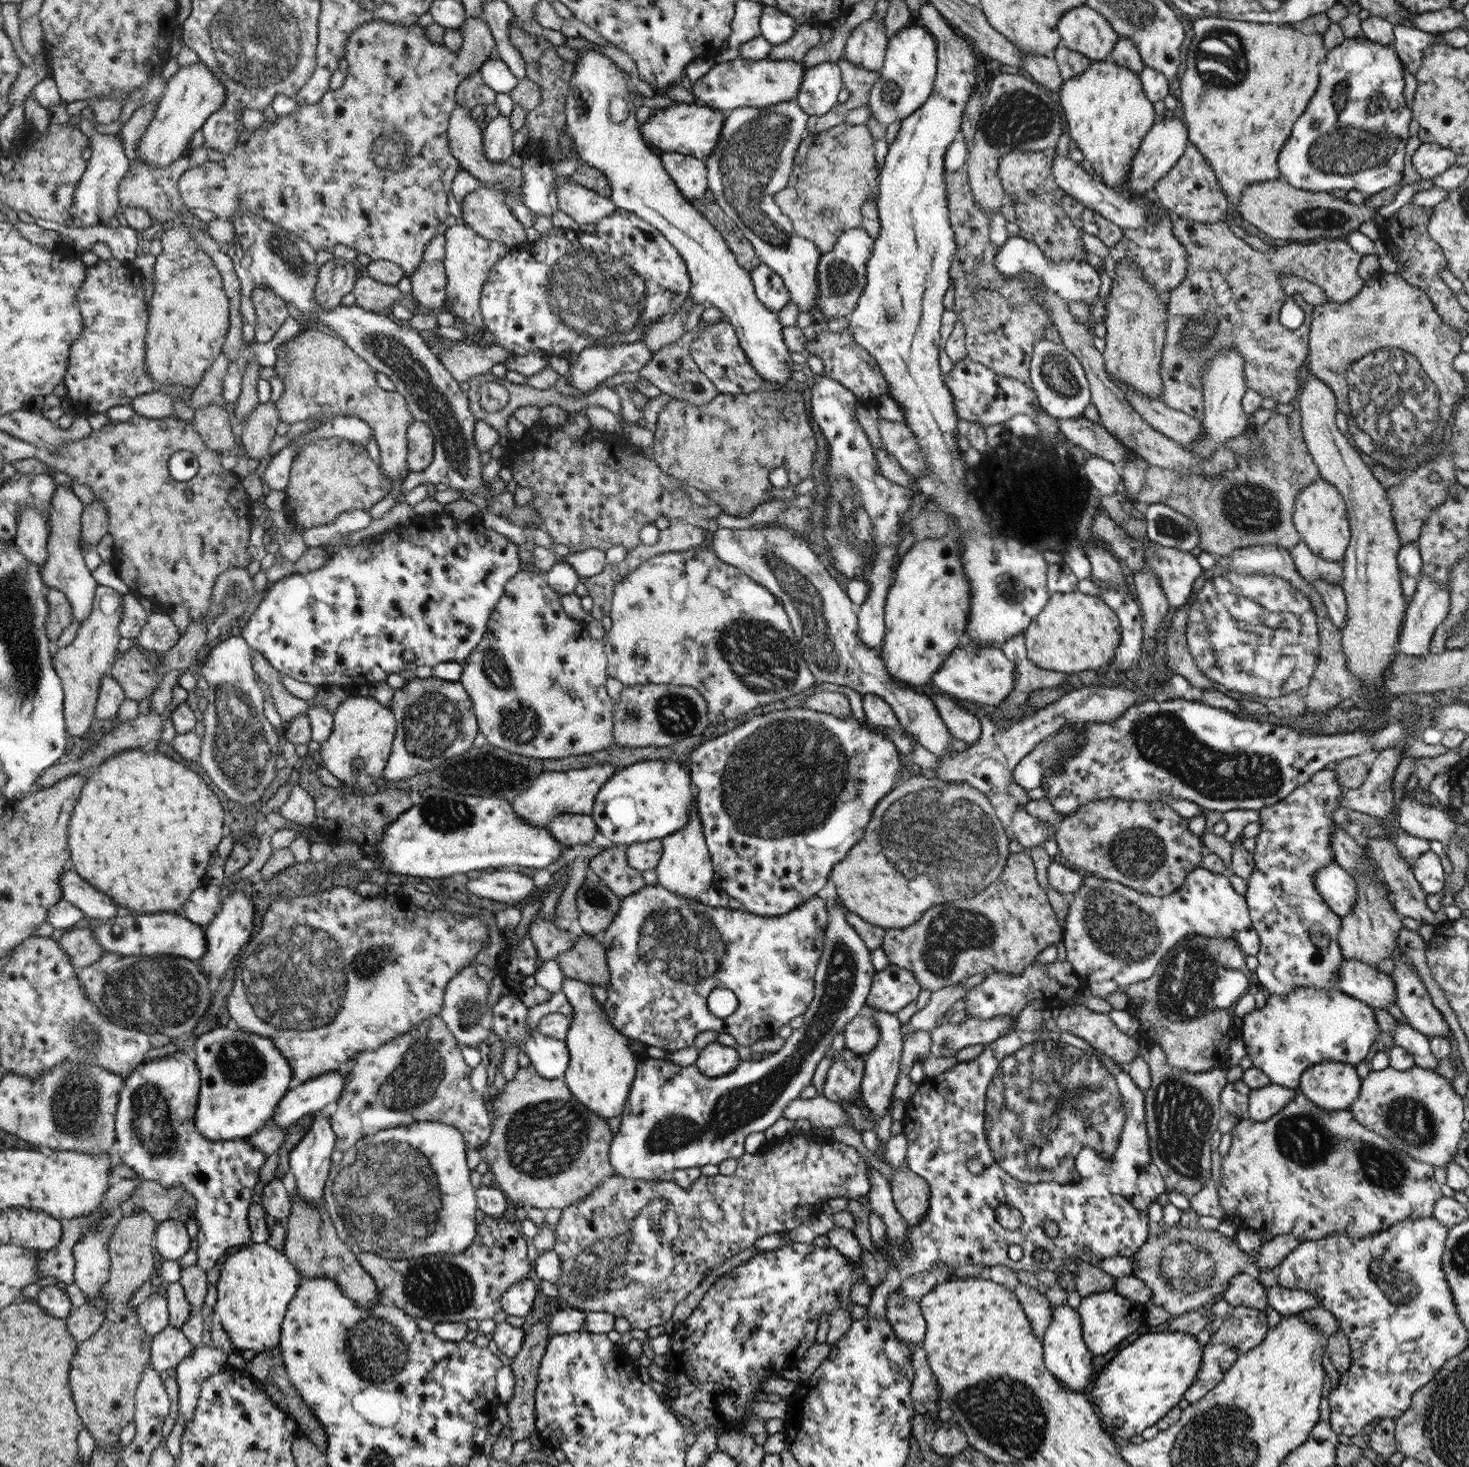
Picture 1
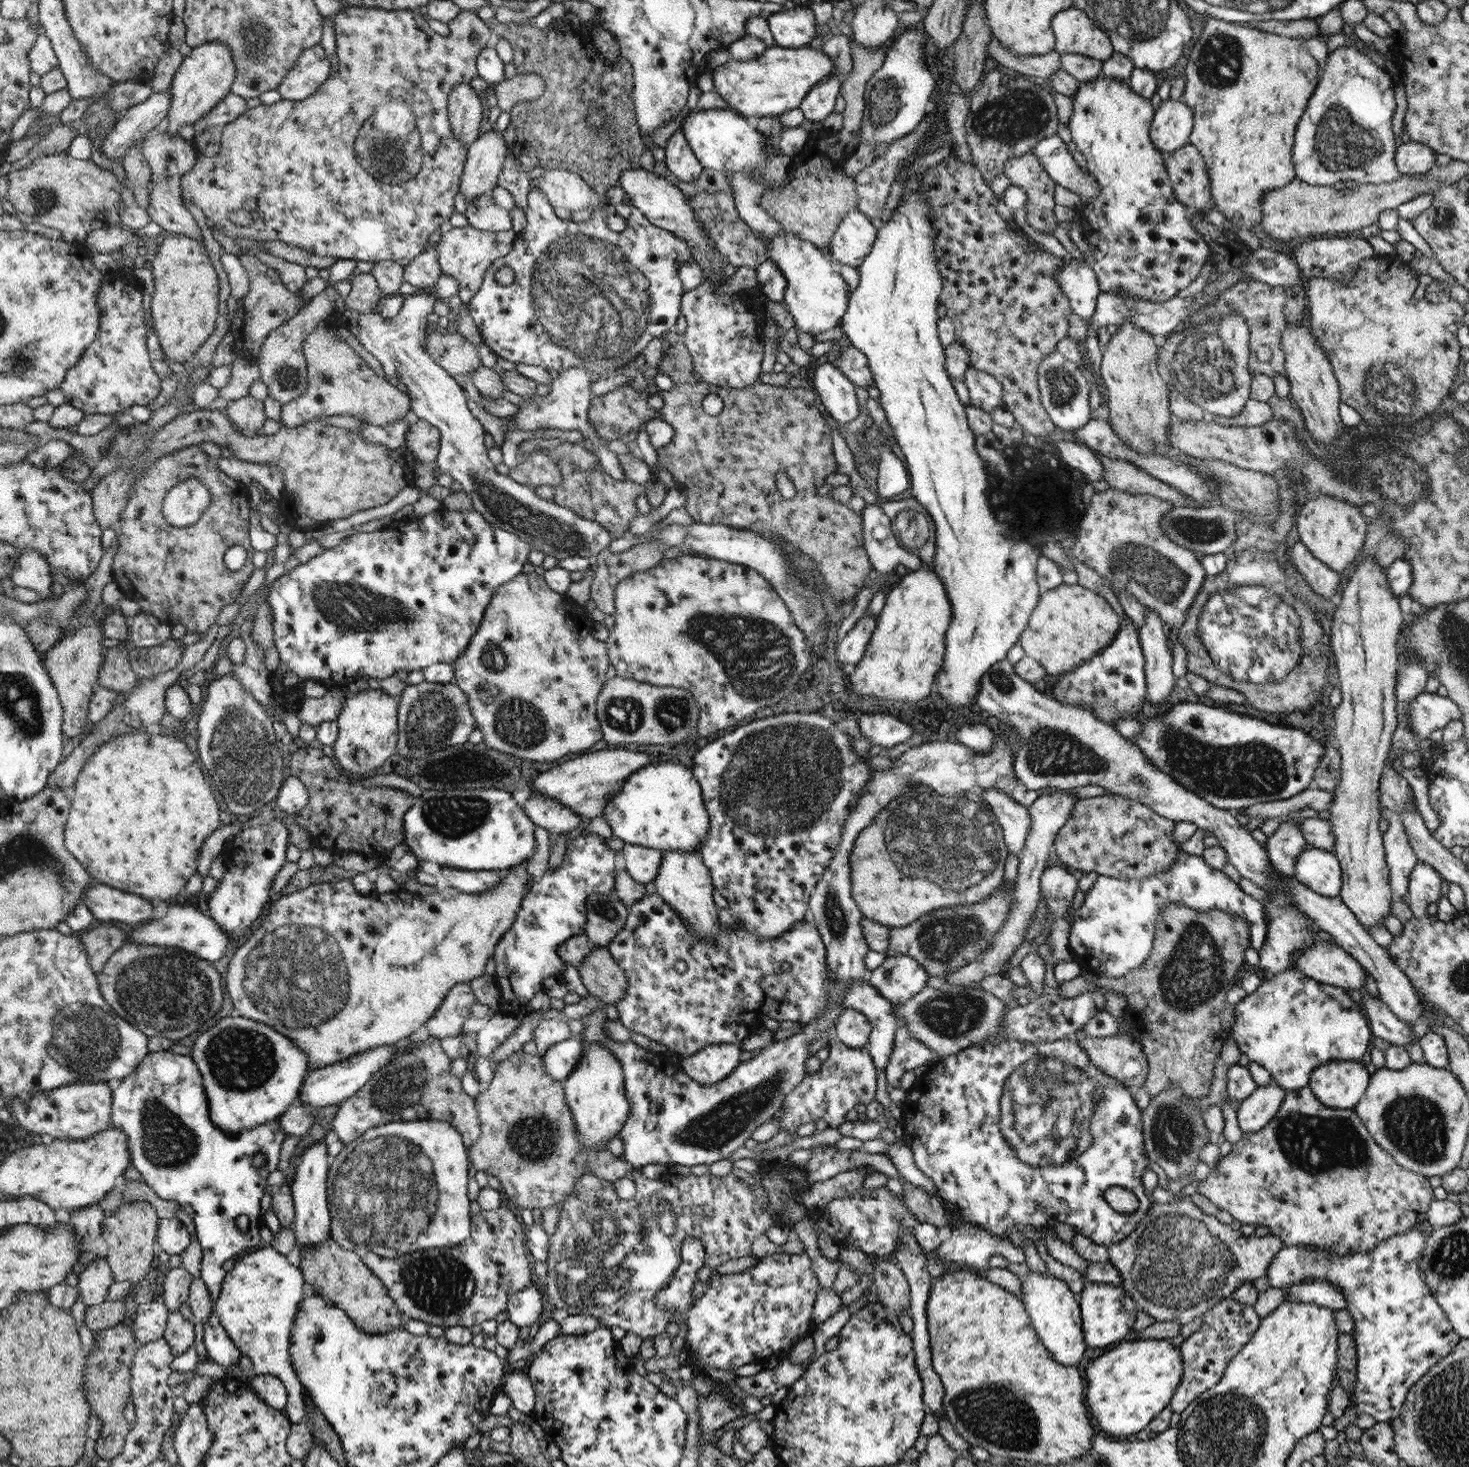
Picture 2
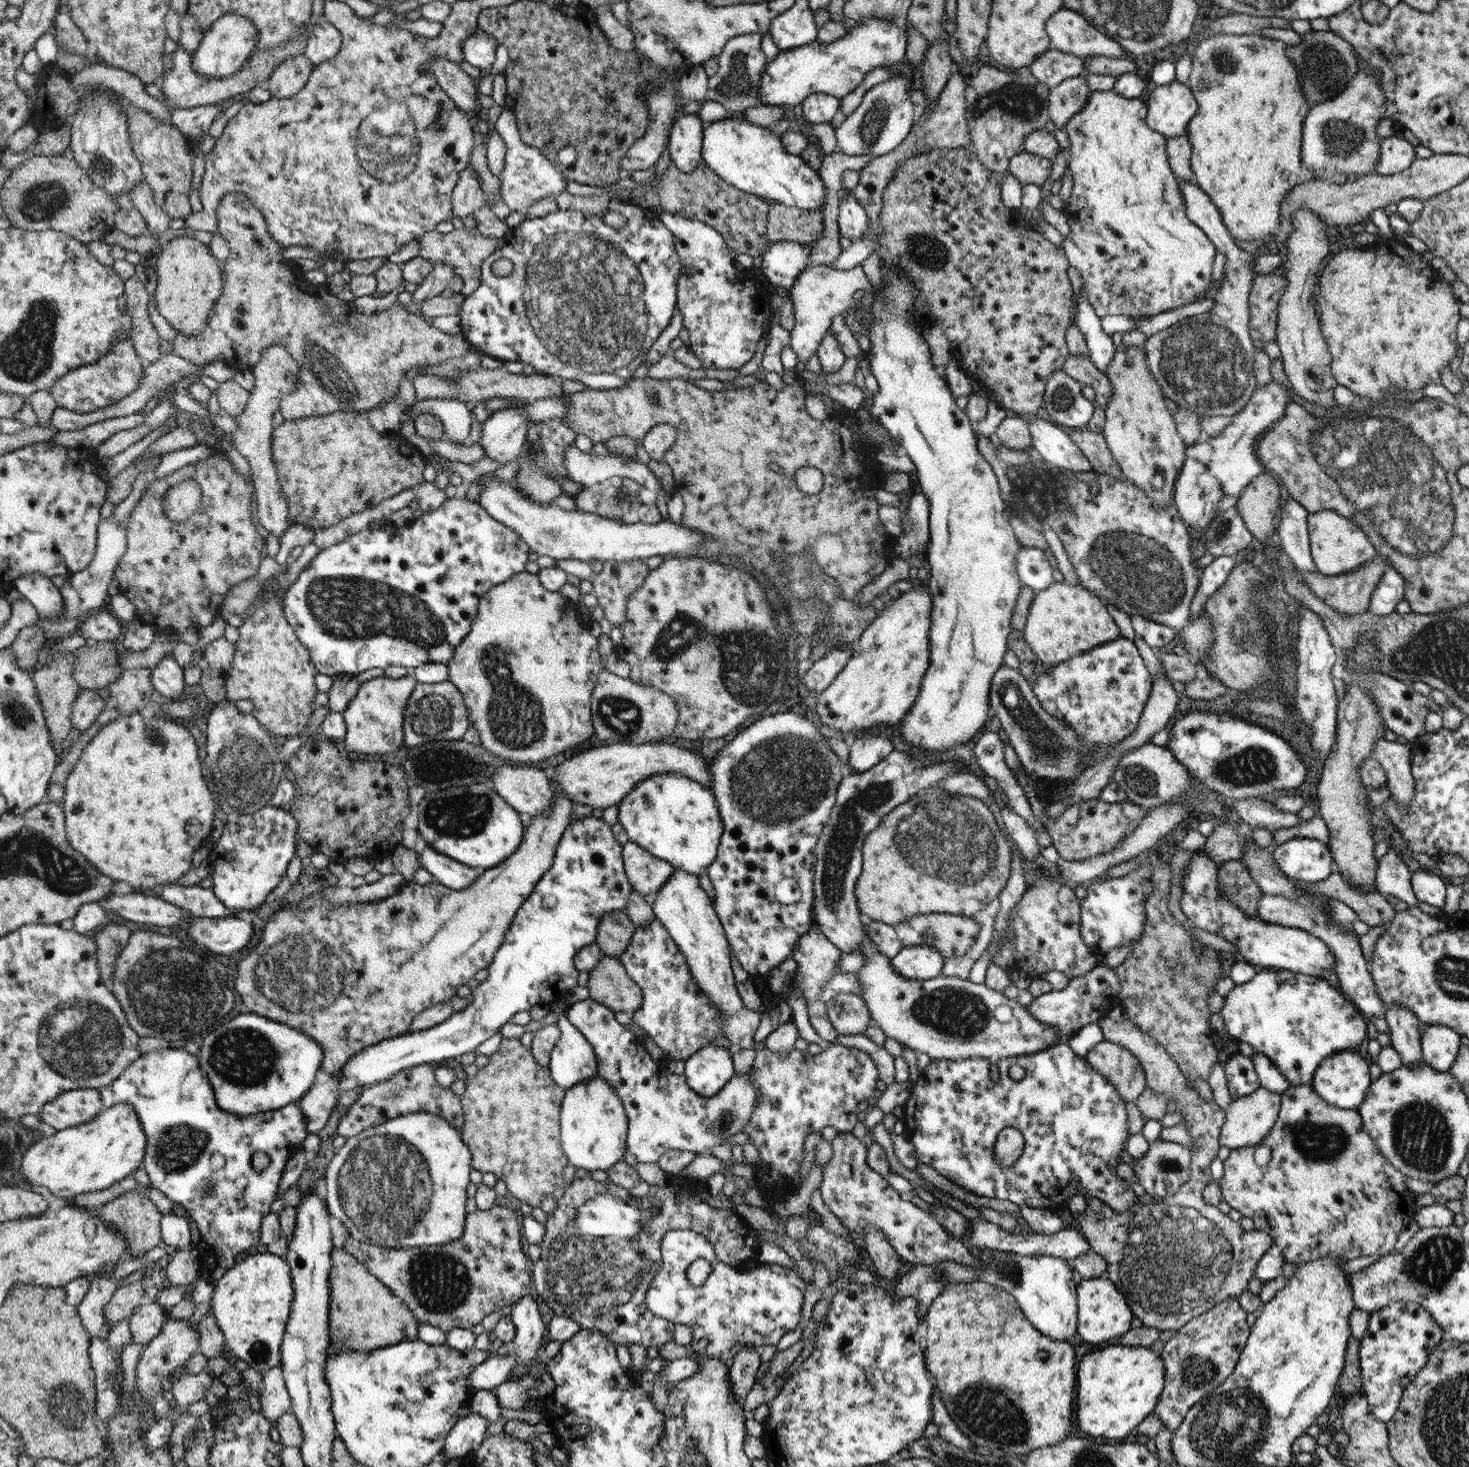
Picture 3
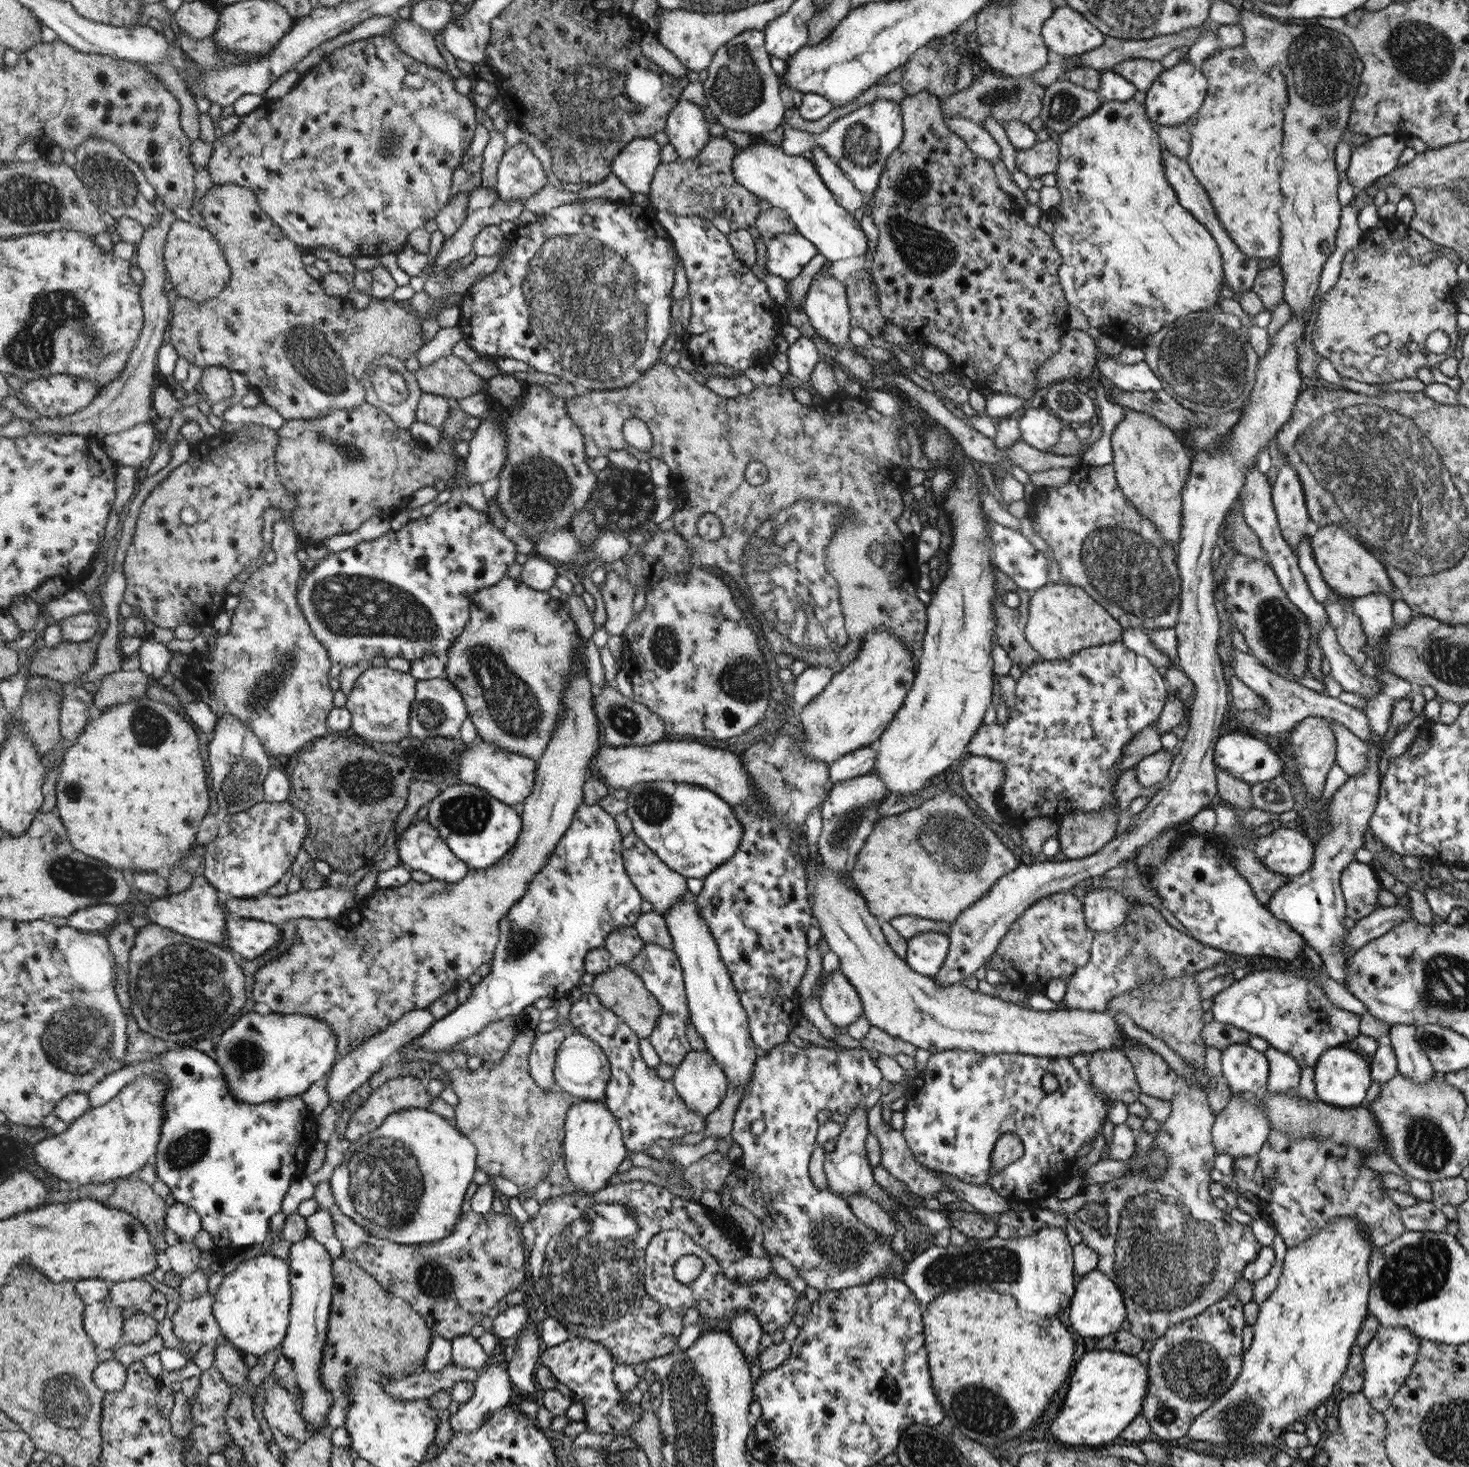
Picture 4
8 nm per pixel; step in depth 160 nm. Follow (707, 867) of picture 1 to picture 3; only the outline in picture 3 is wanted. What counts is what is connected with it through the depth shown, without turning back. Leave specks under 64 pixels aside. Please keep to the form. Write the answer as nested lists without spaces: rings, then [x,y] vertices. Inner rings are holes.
[[[675,869],[668,883],[658,892],[653,911],[666,925],[675,943],[679,945],[680,952],[687,957],[692,977],[695,978],[699,989],[708,996],[721,1014],[723,1034],[733,1044],[728,1050],[738,1052],[751,1049],[762,1013],[746,1009],[738,995],[730,966],[730,941],[716,912],[714,901],[702,889],[697,875]]]

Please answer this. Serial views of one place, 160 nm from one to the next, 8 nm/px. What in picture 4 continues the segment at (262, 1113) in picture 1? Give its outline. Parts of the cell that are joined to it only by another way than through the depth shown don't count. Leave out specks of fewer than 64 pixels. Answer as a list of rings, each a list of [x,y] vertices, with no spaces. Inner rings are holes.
[[[244,1014],[219,1041],[215,1041],[216,1058],[223,1076],[230,1083],[232,1095],[248,1104],[262,1104],[269,1100],[301,1096],[318,1080],[330,1073],[339,1054],[334,1028],[326,1020],[307,1014]]]

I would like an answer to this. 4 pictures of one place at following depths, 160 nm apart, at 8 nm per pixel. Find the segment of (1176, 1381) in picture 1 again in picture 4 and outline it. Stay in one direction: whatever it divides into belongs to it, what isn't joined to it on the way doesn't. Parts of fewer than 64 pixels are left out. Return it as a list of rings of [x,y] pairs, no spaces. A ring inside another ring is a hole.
[[[1092,1350],[1082,1356],[1073,1370],[1073,1378],[1068,1383],[1068,1393],[1062,1409],[1050,1420],[1050,1434],[1058,1438],[1058,1442],[1074,1446],[1095,1446],[1106,1444],[1121,1436],[1124,1429],[1141,1414],[1142,1403],[1145,1401],[1149,1387],[1149,1370],[1147,1364],[1138,1361],[1135,1355],[1116,1351]]]

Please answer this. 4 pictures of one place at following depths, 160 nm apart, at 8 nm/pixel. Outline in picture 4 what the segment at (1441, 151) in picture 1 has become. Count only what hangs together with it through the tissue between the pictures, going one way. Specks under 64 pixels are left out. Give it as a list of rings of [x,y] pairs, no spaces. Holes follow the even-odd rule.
[[[1384,135],[1370,139],[1363,145],[1352,147],[1346,176],[1354,189],[1369,190],[1375,180],[1397,168],[1398,157],[1406,147],[1405,143],[1405,139]]]

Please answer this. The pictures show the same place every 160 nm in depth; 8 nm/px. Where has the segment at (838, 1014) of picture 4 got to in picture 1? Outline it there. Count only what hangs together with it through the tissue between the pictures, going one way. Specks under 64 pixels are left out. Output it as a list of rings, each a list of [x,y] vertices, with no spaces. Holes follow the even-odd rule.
[[[867,1012],[856,1015],[842,1031],[845,1036],[845,1048],[862,1056],[875,1050],[882,1034],[877,1020]]]

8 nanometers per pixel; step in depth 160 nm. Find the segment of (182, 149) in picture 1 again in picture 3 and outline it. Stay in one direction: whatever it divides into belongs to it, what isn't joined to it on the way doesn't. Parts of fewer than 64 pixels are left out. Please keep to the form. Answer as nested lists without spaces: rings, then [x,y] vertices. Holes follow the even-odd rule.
[[[229,12],[204,32],[198,48],[191,54],[191,68],[207,78],[228,78],[235,75],[252,56],[256,43],[259,43],[259,28],[255,27],[252,18]]]

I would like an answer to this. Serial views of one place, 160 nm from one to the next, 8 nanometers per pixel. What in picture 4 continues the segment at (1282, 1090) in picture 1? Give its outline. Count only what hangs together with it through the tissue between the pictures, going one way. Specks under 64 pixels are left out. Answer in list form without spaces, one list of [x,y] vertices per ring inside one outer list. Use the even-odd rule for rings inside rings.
[[[1253,1095],[1242,1099],[1229,1099],[1228,1104],[1221,1110],[1214,1121],[1211,1135],[1212,1142],[1218,1154],[1229,1154],[1232,1158],[1252,1156],[1260,1152],[1267,1141],[1271,1126],[1267,1112],[1261,1105],[1261,1100]]]

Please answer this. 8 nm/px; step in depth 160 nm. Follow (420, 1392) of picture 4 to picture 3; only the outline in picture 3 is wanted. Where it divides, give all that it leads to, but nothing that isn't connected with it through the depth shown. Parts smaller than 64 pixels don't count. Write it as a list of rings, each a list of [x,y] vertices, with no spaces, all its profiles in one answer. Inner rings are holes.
[[[514,1350],[507,1356],[492,1357],[480,1364],[467,1376],[474,1390],[490,1390],[509,1379],[511,1369],[516,1366]]]

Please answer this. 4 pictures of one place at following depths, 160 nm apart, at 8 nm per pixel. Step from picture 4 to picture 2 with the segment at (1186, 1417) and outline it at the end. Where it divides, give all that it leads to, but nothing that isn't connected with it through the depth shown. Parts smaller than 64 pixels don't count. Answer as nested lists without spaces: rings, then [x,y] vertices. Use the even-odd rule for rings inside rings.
[[[1233,1298],[1222,1299],[1208,1310],[1203,1316],[1203,1324],[1196,1333],[1193,1333],[1180,1346],[1183,1356],[1183,1373],[1181,1383],[1176,1392],[1173,1392],[1169,1406],[1173,1412],[1181,1412],[1203,1392],[1214,1388],[1231,1358],[1253,1337],[1260,1326],[1260,1316],[1253,1306],[1236,1302]]]

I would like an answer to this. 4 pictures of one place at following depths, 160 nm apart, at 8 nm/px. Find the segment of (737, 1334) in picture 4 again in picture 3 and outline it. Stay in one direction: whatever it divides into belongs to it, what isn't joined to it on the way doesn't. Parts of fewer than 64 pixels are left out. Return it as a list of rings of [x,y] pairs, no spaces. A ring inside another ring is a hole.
[[[745,1346],[738,1351],[733,1362],[730,1363],[730,1377],[734,1381],[731,1392],[735,1392],[735,1398],[743,1401],[755,1383],[756,1372],[760,1368],[760,1350],[753,1346]]]

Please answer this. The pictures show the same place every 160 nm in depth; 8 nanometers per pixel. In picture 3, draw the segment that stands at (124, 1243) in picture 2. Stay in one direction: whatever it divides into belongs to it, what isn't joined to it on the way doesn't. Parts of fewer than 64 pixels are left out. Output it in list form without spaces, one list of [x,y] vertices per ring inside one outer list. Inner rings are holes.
[[[126,1192],[112,1203],[101,1218],[112,1223],[128,1242],[132,1259],[142,1257],[150,1248],[162,1242],[160,1238],[160,1218],[162,1214],[152,1206],[150,1200],[140,1198],[141,1192]]]

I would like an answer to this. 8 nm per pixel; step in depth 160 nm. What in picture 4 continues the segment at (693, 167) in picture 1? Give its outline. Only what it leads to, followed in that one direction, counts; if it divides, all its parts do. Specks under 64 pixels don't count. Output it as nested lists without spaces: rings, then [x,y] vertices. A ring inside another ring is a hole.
[[[681,98],[668,113],[665,132],[680,158],[696,158],[713,137],[703,109]]]

